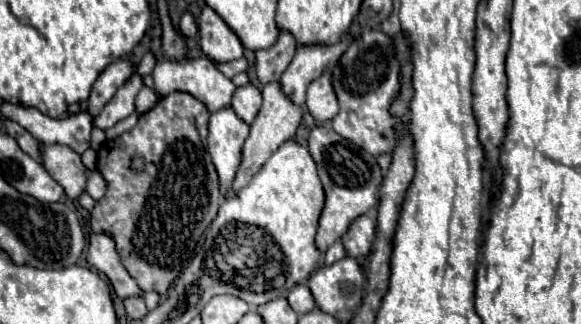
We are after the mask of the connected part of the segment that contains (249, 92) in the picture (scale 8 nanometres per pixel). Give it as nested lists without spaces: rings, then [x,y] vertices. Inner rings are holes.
[[[252,83],[236,87],[232,95],[232,109],[240,119],[244,119],[246,123],[252,123],[260,105],[262,105],[262,93],[258,87],[254,87]]]

